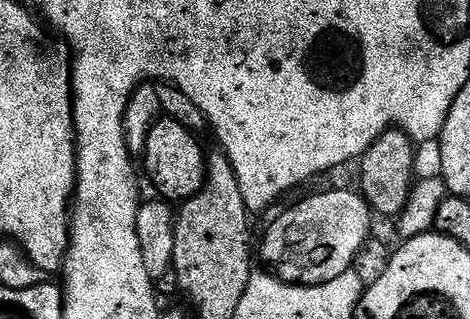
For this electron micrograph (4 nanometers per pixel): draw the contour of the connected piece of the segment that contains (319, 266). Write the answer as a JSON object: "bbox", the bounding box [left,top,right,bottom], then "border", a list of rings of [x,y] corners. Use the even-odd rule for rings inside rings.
{"bbox":[258,191,374,287],"border":[[[324,191],[321,195],[312,195],[301,203],[284,211],[268,227],[264,235],[264,244],[259,244],[258,255],[264,258],[269,272],[283,283],[292,283],[295,287],[317,287],[334,281],[342,273],[353,270],[356,254],[370,239],[368,230],[372,227],[374,212],[364,200],[364,196],[352,191]]]}

